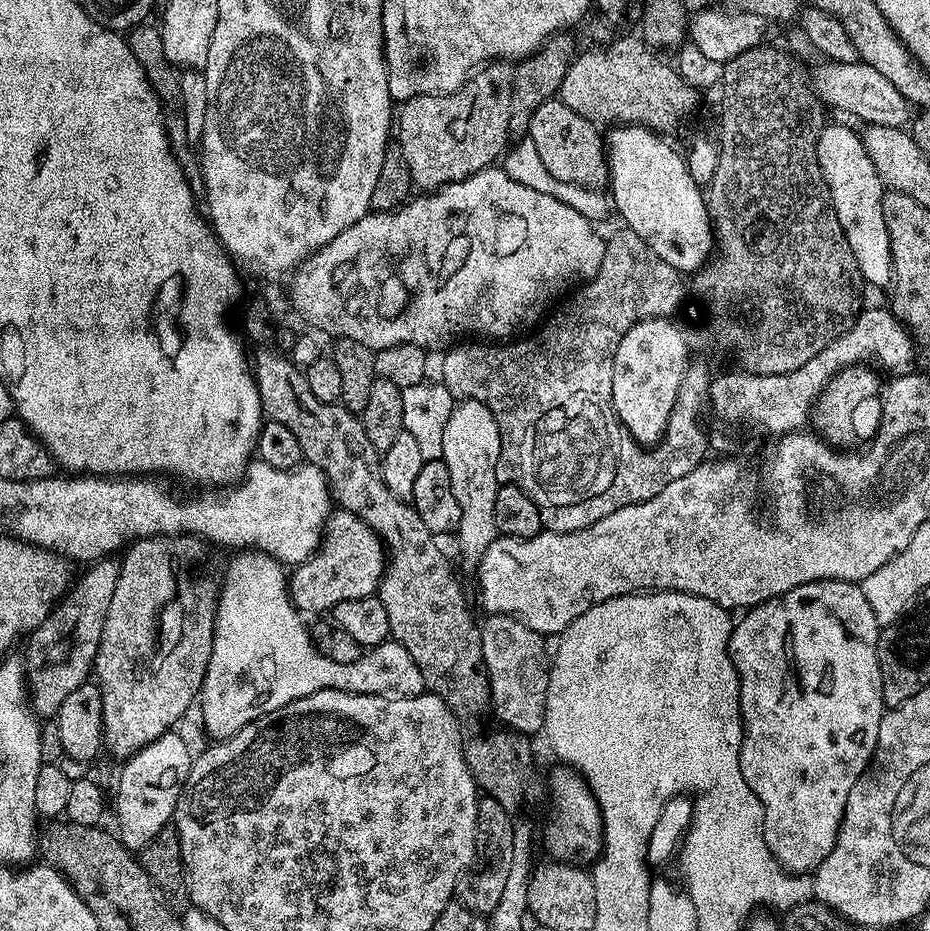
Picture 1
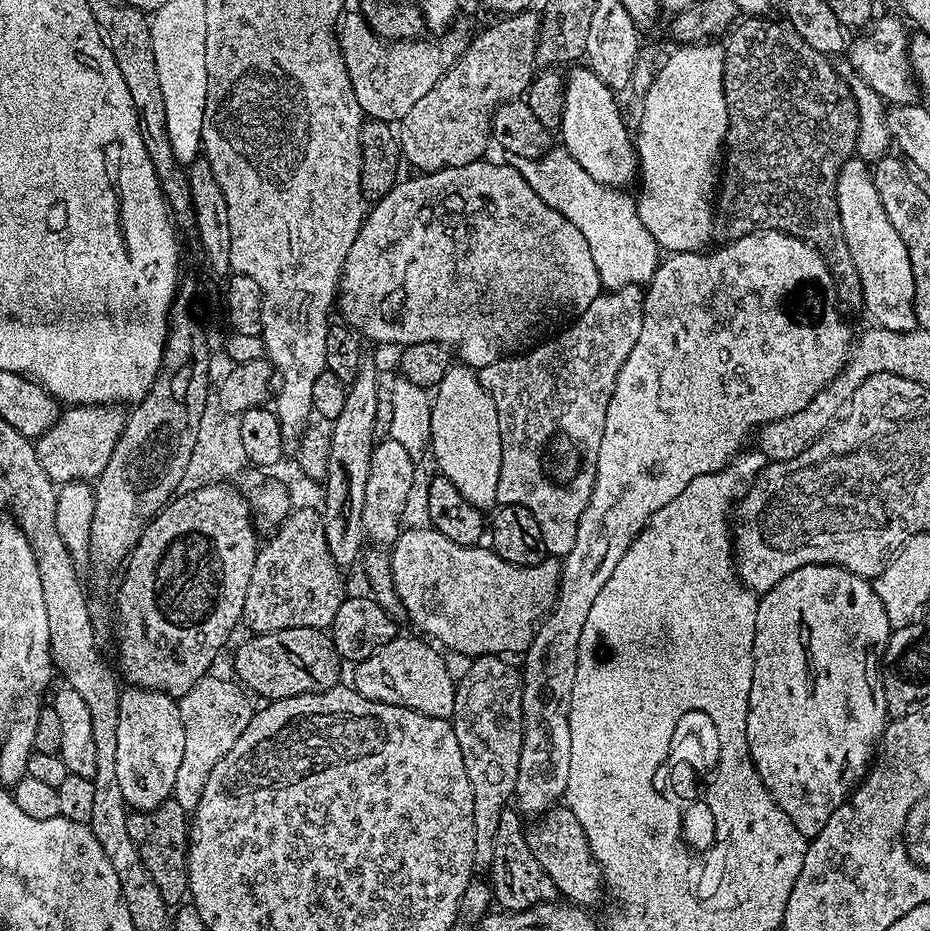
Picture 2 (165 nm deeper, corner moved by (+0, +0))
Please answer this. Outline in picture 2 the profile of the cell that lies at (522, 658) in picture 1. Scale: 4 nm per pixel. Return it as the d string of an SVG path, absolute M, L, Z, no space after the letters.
M488 653L484 656L475 657L469 664L470 668L467 670L463 680L457 683L456 694L455 694L455 708L452 711L450 717L452 721L452 729L454 734L457 735L458 746L461 747L461 753L463 761L466 765L467 777L470 779L471 789L474 792L474 826L475 826L475 864L476 868L482 870L489 869L493 860L493 842L494 833L498 830L498 823L501 821L501 816L504 811L507 811L511 800L515 797L517 788L518 778L518 766L521 762L521 746L522 746L522 734L524 733L524 718L522 714L522 696L523 690L523 679L521 675L516 671L512 672L511 668L505 664L503 657L496 655L495 653Z

